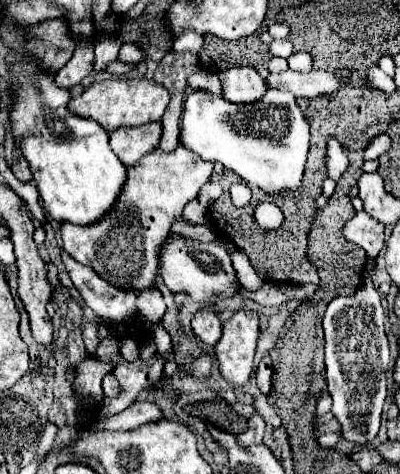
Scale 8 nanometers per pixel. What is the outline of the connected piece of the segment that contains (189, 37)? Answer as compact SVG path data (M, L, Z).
M185 32L179 38L173 40L173 50L175 52L191 52L191 54L199 54L203 46L203 36L193 34L193 32Z

